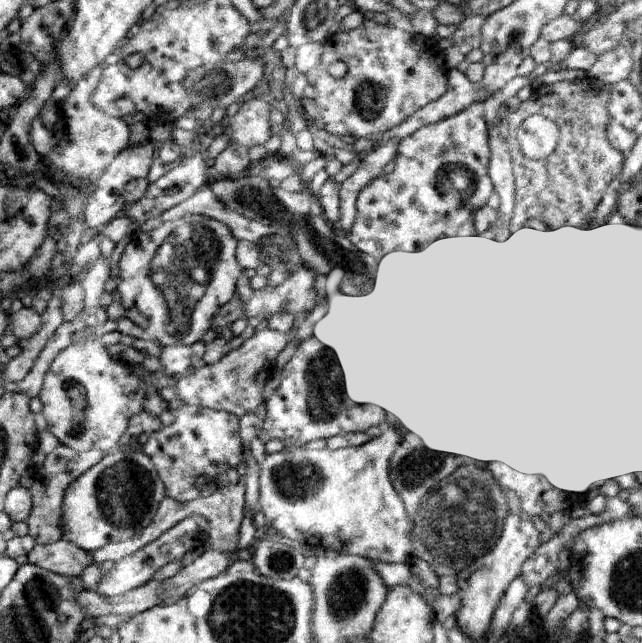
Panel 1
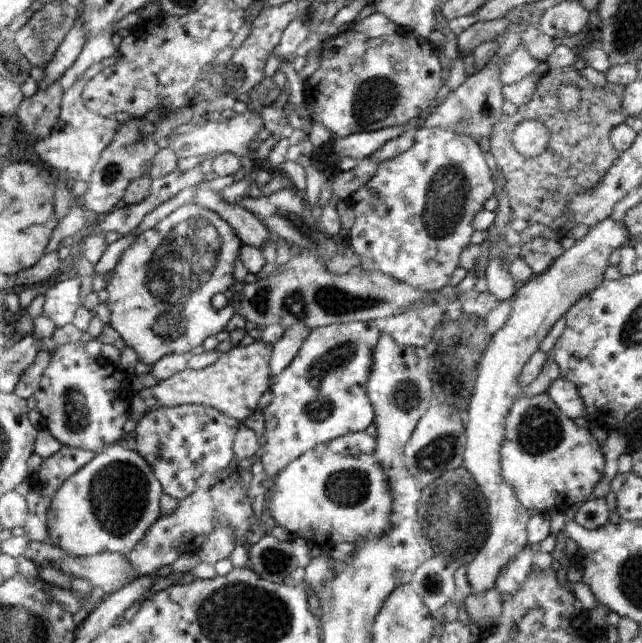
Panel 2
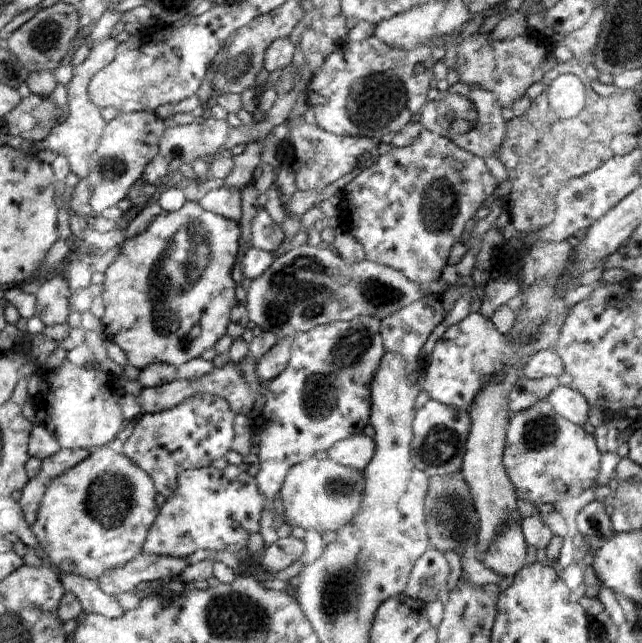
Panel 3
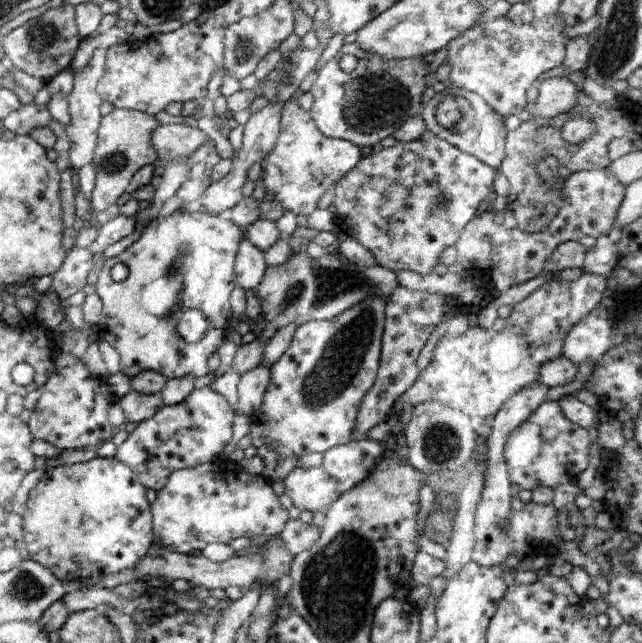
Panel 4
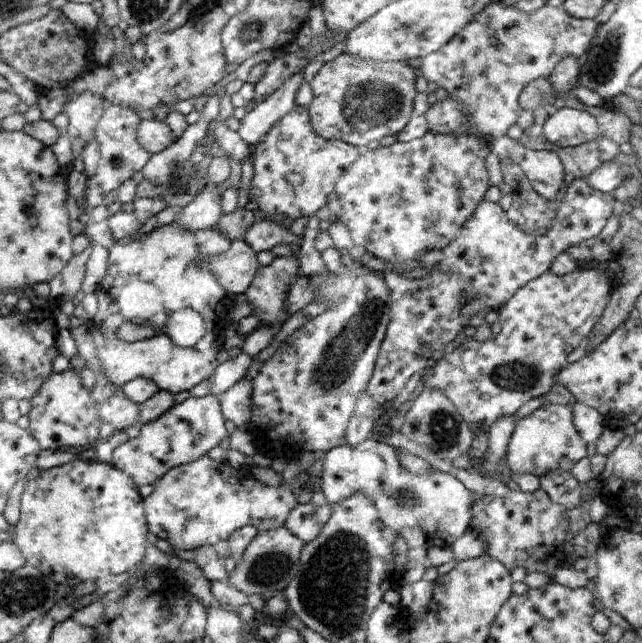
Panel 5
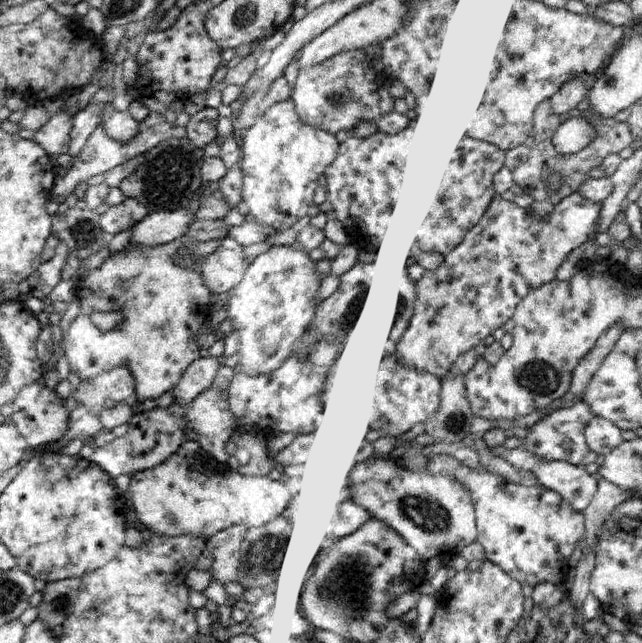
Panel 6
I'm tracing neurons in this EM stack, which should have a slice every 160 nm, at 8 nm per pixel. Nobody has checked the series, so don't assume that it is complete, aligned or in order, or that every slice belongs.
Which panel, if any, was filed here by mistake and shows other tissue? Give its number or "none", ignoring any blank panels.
none

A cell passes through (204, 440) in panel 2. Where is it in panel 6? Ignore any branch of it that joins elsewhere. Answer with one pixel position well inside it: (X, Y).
(154, 436)

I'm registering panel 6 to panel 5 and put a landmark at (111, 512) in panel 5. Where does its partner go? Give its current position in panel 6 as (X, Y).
(96, 507)

